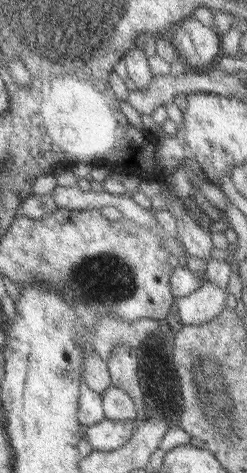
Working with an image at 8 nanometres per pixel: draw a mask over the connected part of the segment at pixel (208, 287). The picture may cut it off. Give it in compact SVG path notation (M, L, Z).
M205 281L193 292L175 298L175 314L183 327L196 327L197 324L205 324L217 312L221 312L226 306L225 289Z

